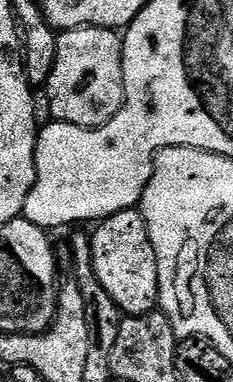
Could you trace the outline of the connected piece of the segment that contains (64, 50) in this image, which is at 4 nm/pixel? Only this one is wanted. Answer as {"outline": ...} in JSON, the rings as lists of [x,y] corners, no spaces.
{"outline":[[[70,28],[56,37],[56,57],[48,75],[48,111],[53,121],[83,128],[101,128],[124,104],[122,50],[119,31],[110,28]]]}

